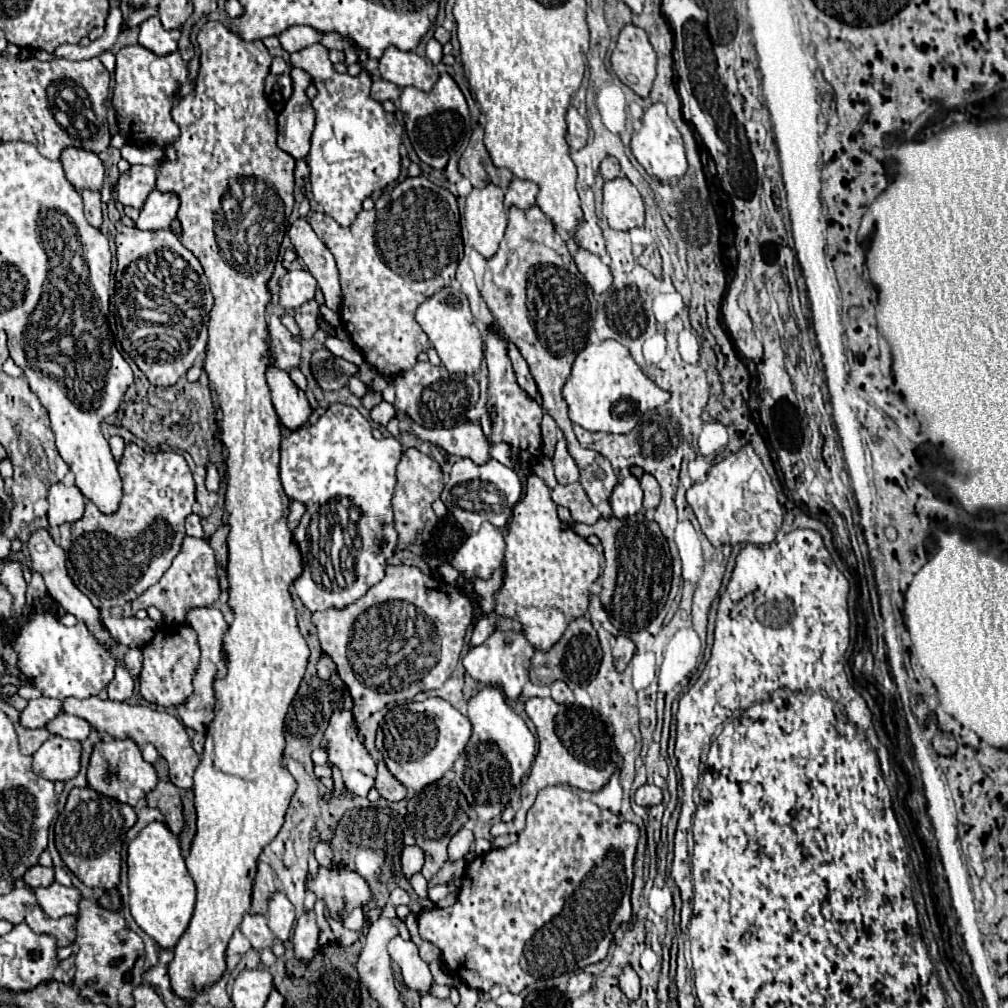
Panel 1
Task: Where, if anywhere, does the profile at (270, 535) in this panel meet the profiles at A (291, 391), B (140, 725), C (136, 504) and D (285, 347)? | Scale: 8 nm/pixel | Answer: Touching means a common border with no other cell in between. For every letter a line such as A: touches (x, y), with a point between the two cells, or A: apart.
A: touches (271, 397)
B: touches (194, 772)
C: apart
D: touches (270, 339)

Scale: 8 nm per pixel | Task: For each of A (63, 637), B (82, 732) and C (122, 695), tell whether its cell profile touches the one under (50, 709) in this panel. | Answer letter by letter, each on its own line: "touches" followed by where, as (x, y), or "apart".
A: touches (52, 697)
B: touches (53, 719)
C: apart

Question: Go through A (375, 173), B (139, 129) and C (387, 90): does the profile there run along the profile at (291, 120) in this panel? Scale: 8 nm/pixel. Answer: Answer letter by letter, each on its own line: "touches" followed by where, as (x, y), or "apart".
A: touches (313, 127)
B: apart
C: apart

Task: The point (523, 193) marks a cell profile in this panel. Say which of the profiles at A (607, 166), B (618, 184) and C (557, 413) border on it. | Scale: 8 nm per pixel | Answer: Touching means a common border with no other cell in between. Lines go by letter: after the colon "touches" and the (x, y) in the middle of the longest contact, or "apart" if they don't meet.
A: apart
B: apart
C: touches (521, 208)

